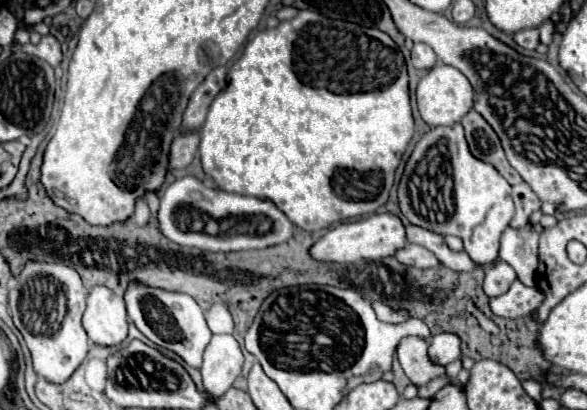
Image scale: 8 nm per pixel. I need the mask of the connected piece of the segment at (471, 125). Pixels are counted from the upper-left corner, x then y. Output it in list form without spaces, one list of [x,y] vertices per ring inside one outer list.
[[[469,110],[463,120],[461,126],[465,128],[465,138],[469,144],[469,150],[475,158],[479,158],[481,162],[487,162],[491,166],[495,166],[495,170],[509,182],[509,184],[519,184],[521,176],[511,168],[511,164],[505,158],[505,152],[501,148],[501,142],[497,138],[497,134],[493,132],[493,128],[485,122],[485,118],[475,112]]]

